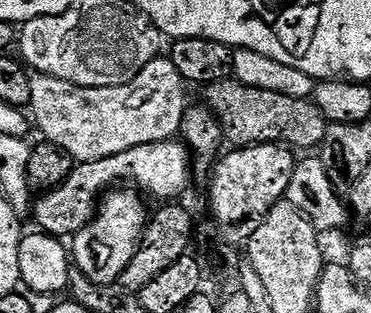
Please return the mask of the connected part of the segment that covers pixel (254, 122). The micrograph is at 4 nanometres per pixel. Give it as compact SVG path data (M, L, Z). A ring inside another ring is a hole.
M235 79L216 81L203 86L203 104L212 111L219 122L223 140L233 141L236 147L249 145L279 145L293 150L312 149L324 141L330 122L315 100L294 99L290 95L278 95L276 91L262 91L258 87L246 87Z

